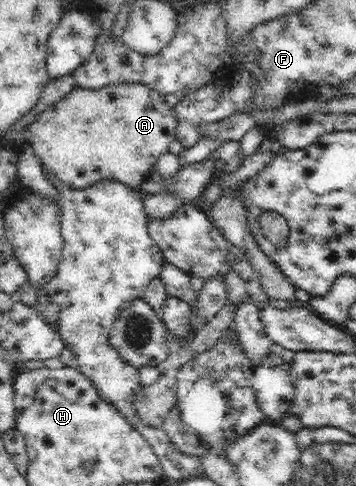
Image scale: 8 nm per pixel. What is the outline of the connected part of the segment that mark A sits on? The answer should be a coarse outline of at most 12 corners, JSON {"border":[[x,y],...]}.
{"border":[[138,82],[75,87],[27,124],[74,190],[140,190],[176,138]]}

